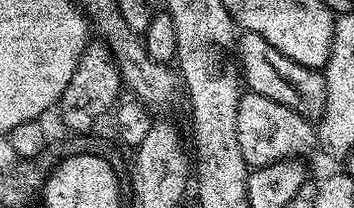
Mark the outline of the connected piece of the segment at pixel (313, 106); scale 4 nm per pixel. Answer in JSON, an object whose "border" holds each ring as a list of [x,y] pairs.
{"border":[[[245,30],[239,32],[234,54],[238,60],[243,86],[247,90],[262,97],[270,97],[270,101],[278,101],[291,111],[306,113],[307,118],[312,121],[319,120],[323,115],[326,85],[319,70],[290,61],[290,57],[278,53],[278,49],[274,49],[274,45],[266,41],[266,37]]]}

